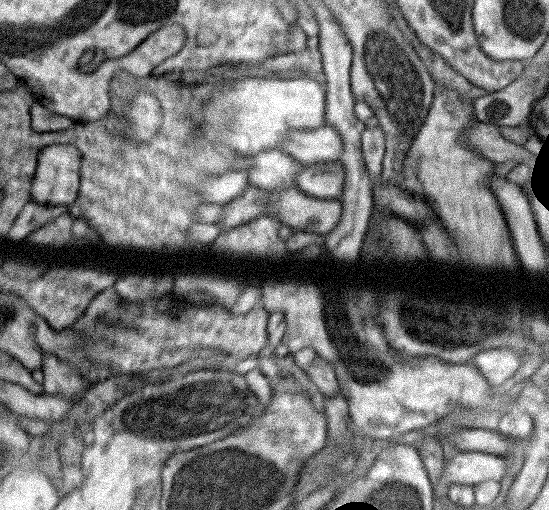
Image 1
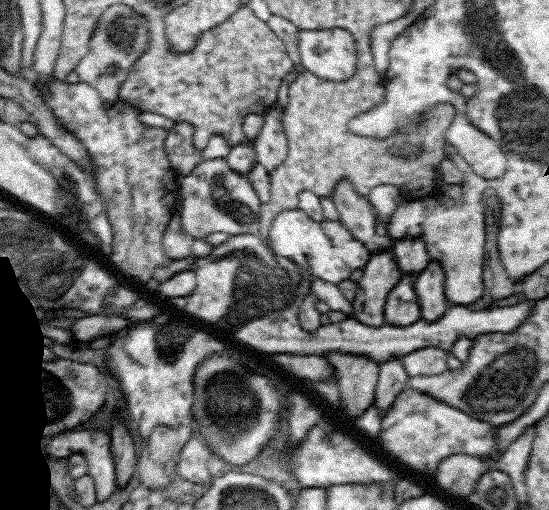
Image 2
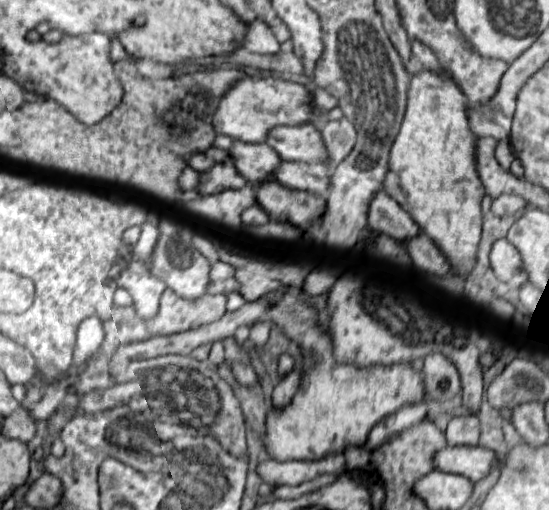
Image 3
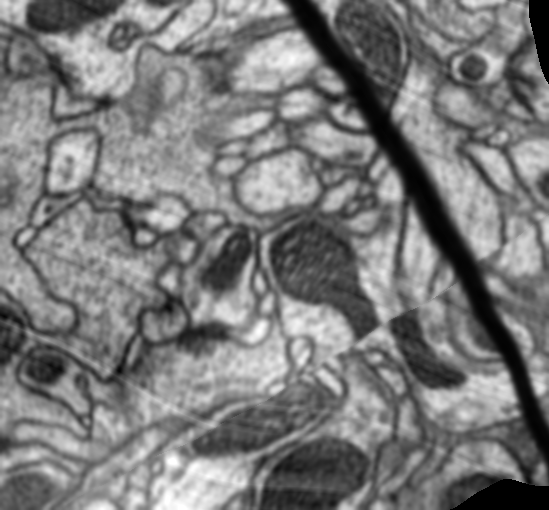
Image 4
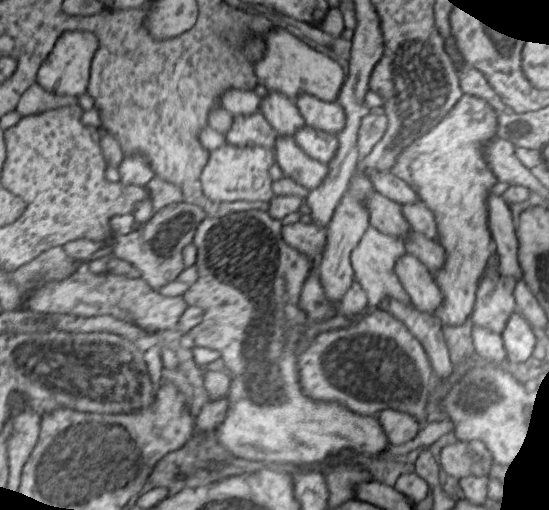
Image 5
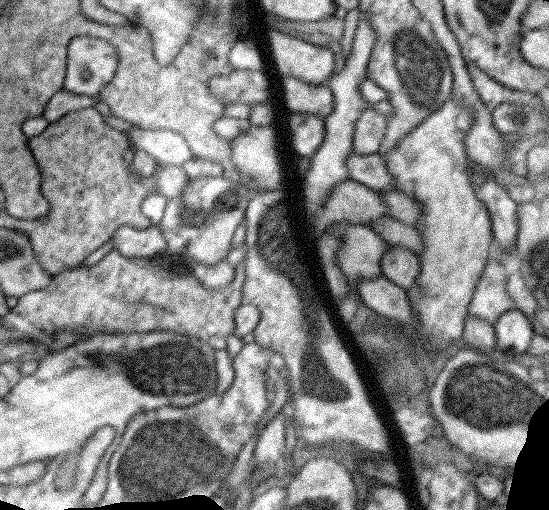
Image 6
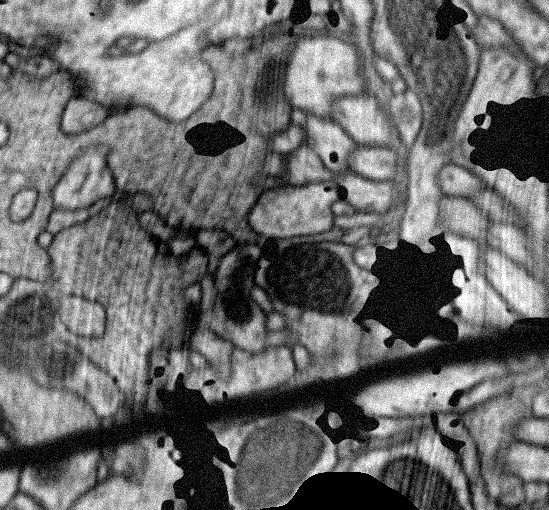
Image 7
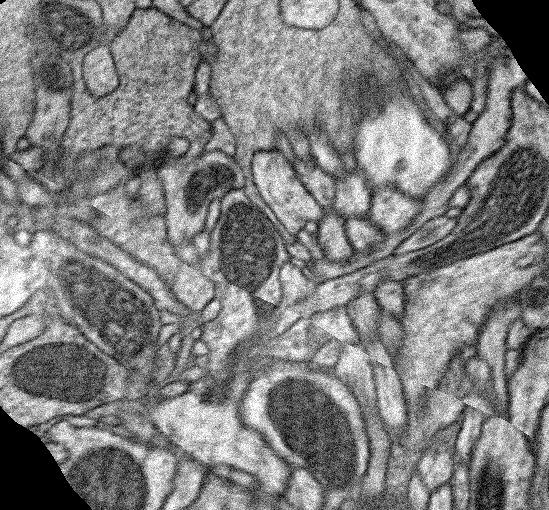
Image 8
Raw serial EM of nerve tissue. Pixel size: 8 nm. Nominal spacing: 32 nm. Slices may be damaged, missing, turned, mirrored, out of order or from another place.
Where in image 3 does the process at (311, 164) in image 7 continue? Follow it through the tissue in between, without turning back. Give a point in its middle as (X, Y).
(224, 177)

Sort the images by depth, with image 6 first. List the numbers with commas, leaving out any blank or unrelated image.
6, 2, 4, 1, 5, 8, 7, 3

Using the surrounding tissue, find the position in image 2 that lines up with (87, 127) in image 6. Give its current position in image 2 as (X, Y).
(273, 61)

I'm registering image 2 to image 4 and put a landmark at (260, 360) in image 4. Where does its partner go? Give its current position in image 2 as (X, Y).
(147, 259)

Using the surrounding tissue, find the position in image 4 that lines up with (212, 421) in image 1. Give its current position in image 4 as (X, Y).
(298, 418)

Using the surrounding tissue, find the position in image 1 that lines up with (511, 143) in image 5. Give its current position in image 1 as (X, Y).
(496, 125)

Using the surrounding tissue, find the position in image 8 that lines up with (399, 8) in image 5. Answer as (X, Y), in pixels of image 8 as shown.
(532, 116)

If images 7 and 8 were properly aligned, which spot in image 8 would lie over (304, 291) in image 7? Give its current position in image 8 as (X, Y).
(236, 254)

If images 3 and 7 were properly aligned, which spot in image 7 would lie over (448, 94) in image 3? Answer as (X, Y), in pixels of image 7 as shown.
(519, 62)

